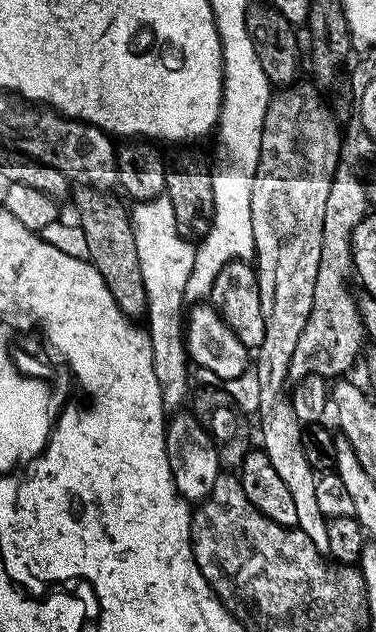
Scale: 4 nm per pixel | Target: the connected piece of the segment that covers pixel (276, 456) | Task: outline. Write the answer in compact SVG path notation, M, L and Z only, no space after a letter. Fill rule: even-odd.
M294 85L274 93L269 99L269 107L263 116L263 132L259 148L259 164L253 181L249 184L251 196L251 228L255 236L253 253L257 271L257 291L263 316L263 344L255 351L255 369L259 378L260 401L259 418L261 418L260 445L265 455L271 459L275 472L287 484L295 500L296 529L307 532L311 544L322 556L328 555L327 520L319 512L319 500L315 500L315 488L319 477L313 470L303 452L301 430L303 424L295 416L293 403L287 397L287 383L290 381L289 369L291 356L295 356L295 344L307 325L307 316L311 316L311 300L315 296L315 276L319 276L319 260L323 248L323 215L327 212L329 183L339 169L337 161L341 158L341 134L337 131L337 122L329 115L327 107L317 95L318 87Z

